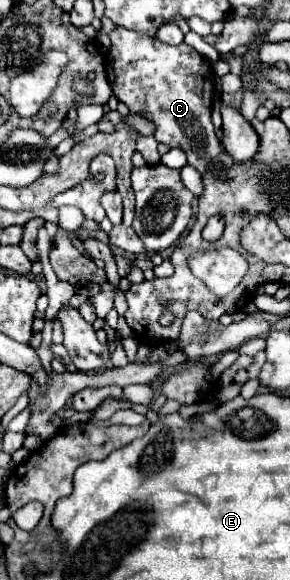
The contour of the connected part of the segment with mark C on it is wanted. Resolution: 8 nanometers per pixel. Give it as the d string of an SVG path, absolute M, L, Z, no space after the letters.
M114 27L110 39L112 39L112 49L110 55L106 57L104 67L114 95L122 103L126 103L132 113L146 113L146 117L156 123L156 133L154 133L156 141L166 143L168 147L180 147L188 157L188 165L192 165L200 175L212 173L216 179L226 179L226 167L214 165L216 159L224 153L224 149L216 137L210 119L212 99L214 99L214 73L208 59L186 43L166 45L156 39L144 39L144 35L136 35L136 31L128 31L126 27Z

